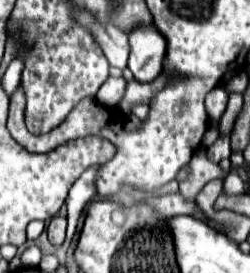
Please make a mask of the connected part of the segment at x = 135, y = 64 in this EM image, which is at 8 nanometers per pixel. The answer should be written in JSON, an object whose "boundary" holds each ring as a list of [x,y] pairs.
{"boundary":[[[143,25],[143,27],[131,27],[125,31],[129,37],[129,69],[137,81],[153,81],[161,73],[161,59],[165,55],[165,39],[163,35],[153,27],[153,25]]]}

